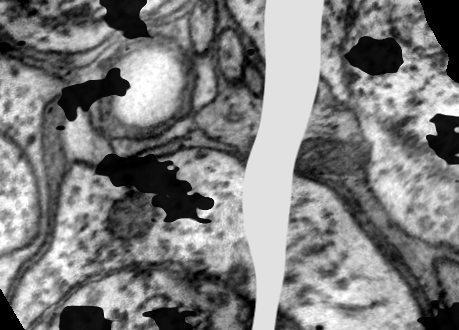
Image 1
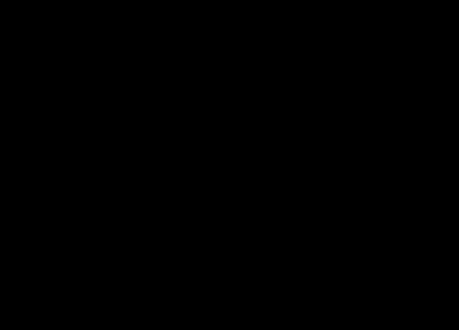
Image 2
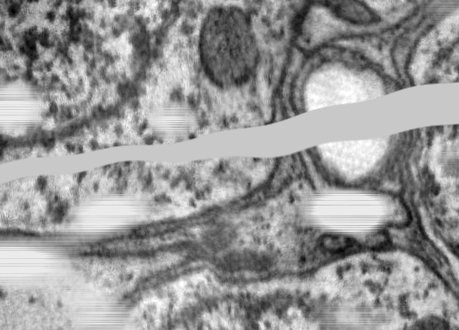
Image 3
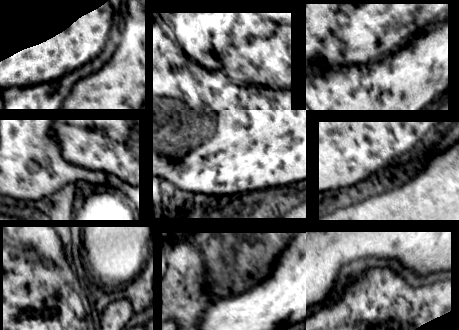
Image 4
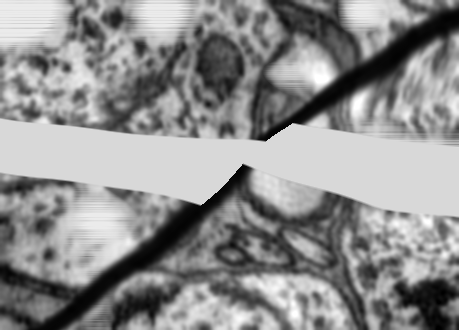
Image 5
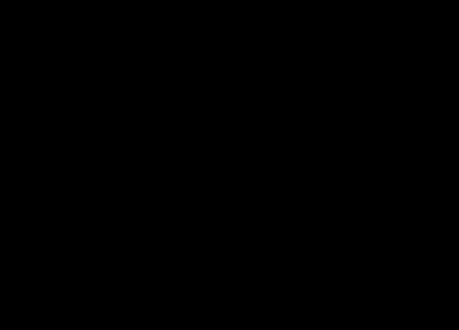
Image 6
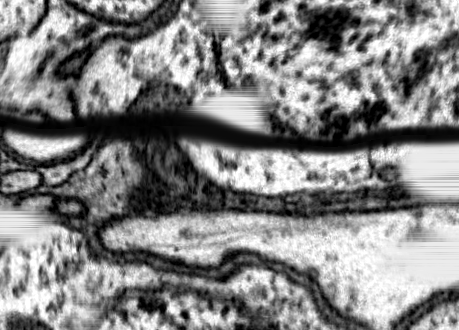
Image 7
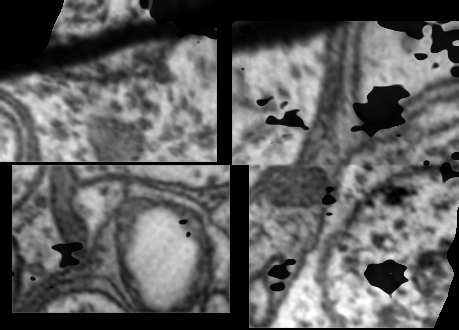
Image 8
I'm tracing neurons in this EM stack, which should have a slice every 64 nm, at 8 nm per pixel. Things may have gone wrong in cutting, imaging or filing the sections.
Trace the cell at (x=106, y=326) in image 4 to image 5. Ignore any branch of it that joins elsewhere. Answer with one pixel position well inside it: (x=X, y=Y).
(x=311, y=251)

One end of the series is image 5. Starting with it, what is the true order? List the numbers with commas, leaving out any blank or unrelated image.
5, 1, 8, 3, 7, 4

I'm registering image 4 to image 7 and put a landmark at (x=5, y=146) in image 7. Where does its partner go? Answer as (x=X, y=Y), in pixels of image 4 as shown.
(x=97, y=273)

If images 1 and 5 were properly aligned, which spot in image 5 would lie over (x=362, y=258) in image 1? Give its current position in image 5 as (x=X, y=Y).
(x=94, y=267)

